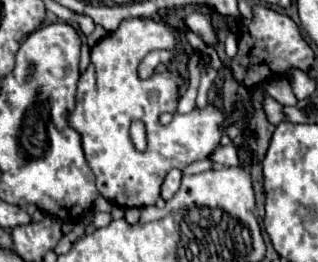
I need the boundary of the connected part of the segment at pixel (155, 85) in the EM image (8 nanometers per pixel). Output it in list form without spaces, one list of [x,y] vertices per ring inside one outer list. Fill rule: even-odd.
[[[124,19],[116,31],[108,33],[104,39],[100,39],[94,47],[92,47],[92,59],[88,69],[80,75],[78,81],[78,93],[76,93],[76,107],[68,117],[68,125],[72,129],[76,129],[82,137],[82,147],[86,153],[86,161],[90,165],[90,169],[96,175],[96,187],[100,191],[100,195],[104,199],[108,199],[110,203],[118,205],[118,207],[146,207],[146,205],[154,205],[156,199],[160,197],[160,185],[166,177],[166,173],[170,169],[184,169],[188,163],[206,159],[212,155],[212,151],[220,145],[220,137],[222,137],[222,129],[230,127],[234,121],[238,121],[244,115],[244,109],[236,109],[234,113],[224,113],[214,105],[206,105],[204,109],[194,107],[190,113],[186,115],[178,115],[176,113],[176,105],[178,105],[178,89],[182,85],[182,77],[176,71],[166,71],[166,73],[158,73],[156,77],[150,79],[140,79],[138,77],[138,63],[146,57],[146,53],[154,51],[154,49],[174,49],[176,47],[176,39],[172,35],[172,31],[154,21],[154,19]],[[170,111],[174,115],[172,123],[168,125],[160,125],[158,117],[162,113]],[[140,119],[146,125],[146,151],[138,153],[134,149],[134,143],[130,139],[130,123]]]

